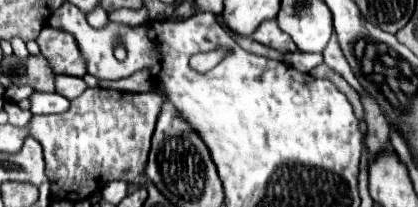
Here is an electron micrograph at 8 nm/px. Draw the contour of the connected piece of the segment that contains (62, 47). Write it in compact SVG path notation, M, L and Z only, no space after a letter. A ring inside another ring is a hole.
M45 26L37 38L37 44L57 74L71 74L79 78L87 74L87 64L83 62L83 54L79 54L73 34Z

